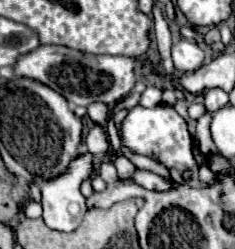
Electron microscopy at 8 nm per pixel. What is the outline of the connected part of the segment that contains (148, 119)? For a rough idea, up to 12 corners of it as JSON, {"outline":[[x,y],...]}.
{"outline":[[170,105],[132,107],[120,141],[178,173],[196,169],[184,117]]}

